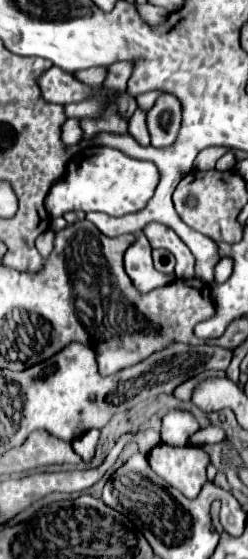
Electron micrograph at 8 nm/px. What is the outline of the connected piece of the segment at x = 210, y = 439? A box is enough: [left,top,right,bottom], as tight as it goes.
[191,426,225,446]

